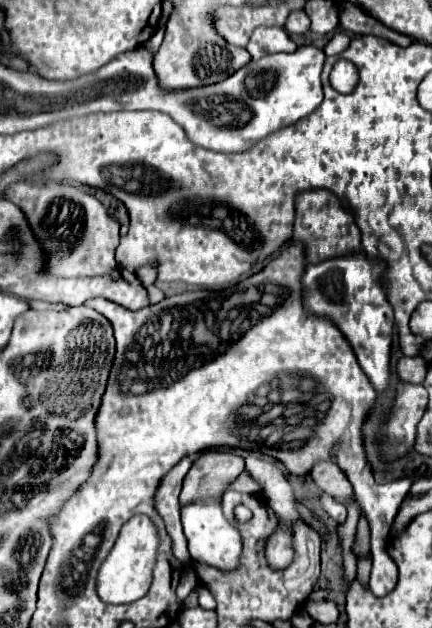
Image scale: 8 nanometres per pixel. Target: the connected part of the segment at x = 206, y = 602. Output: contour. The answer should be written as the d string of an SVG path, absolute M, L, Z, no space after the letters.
M198 584L196 586L196 592L198 592L198 604L206 610L216 609L216 600L214 600L214 594L204 586L204 584Z

